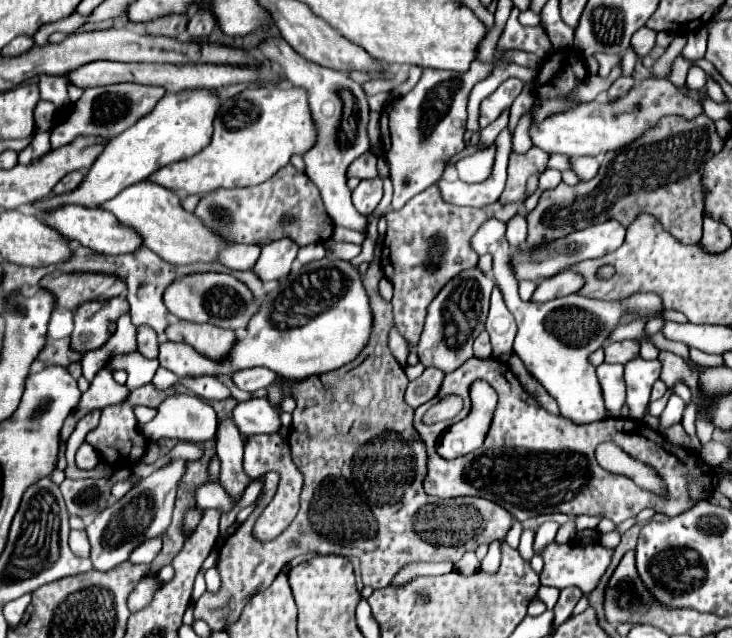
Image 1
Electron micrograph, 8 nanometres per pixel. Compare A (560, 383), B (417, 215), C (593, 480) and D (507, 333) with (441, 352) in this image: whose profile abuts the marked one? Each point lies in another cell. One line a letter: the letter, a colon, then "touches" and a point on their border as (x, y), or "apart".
A: touches (493, 280)
B: touches (434, 298)
C: touches (461, 365)
D: touches (489, 307)

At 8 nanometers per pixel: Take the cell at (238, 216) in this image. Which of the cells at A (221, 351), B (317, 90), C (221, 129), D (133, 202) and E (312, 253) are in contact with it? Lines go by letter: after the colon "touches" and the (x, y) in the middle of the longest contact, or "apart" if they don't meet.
A: apart
B: touches (320, 197)
C: touches (245, 186)
D: touches (209, 228)
E: touches (312, 243)

